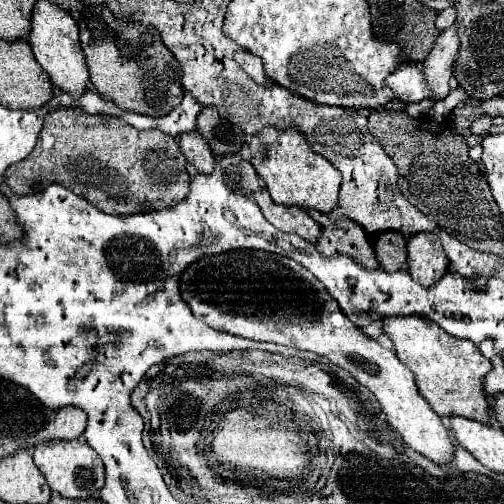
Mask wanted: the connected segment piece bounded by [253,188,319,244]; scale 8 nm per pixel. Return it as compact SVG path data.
M261 188L259 192L253 192L253 200L257 202L263 216L273 226L277 226L283 232L299 234L305 240L309 240L311 244L315 244L315 240L319 236L319 224L303 208L293 208L293 206L283 206L283 204L273 202L267 188Z

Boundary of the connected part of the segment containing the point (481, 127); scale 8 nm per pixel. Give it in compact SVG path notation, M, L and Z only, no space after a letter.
M481 116L477 122L473 122L471 124L471 130L473 130L473 134L475 136L481 136L481 138L485 138L485 136L489 136L489 130L491 130L491 118L489 116Z

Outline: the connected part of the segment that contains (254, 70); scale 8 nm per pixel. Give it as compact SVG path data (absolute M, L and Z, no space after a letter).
M243 48L237 50L237 52L235 52L235 62L237 62L239 66L243 66L243 70L245 70L249 76L253 76L257 82L261 82L261 84L267 82L261 60L259 60L257 56L253 56L251 52L245 52Z

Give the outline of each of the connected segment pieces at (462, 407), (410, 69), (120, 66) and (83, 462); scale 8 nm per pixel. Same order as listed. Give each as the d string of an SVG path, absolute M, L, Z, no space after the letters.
M383 316L383 332L391 338L397 358L415 374L419 394L439 416L465 416L487 422L487 398L483 396L483 378L491 362L479 354L471 340L447 334L439 324L425 316Z
M423 62L403 64L403 68L393 72L385 84L391 86L391 90L395 92L399 100L409 102L409 104L421 102L423 98L431 96L431 88L423 76Z
M83 4L77 24L85 64L99 94L109 96L123 110L135 110L149 116L163 116L183 100L181 66L153 26L119 20L101 4Z
M83 438L39 442L33 448L33 460L47 478L49 488L65 498L89 498L103 488L103 462Z

